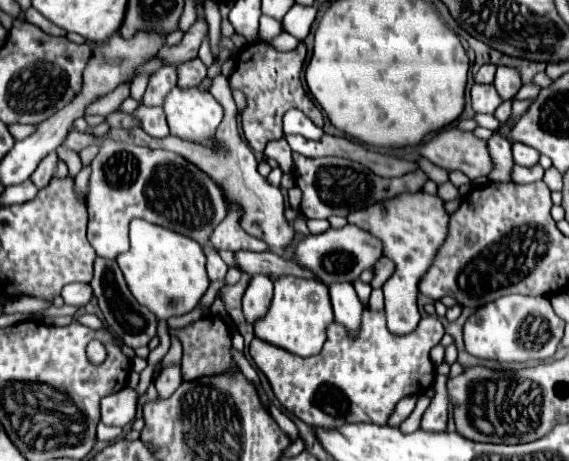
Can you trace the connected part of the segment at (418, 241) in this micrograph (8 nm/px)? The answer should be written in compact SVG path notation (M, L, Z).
M420 191L418 195L398 195L390 203L378 203L378 207L366 207L366 211L354 211L348 217L348 223L368 231L384 245L384 257L392 259L396 269L394 275L384 283L386 297L386 319L388 327L396 335L414 331L420 321L418 313L418 283L422 275L432 267L436 253L448 237L450 215L444 207L444 201L438 195L428 195Z

